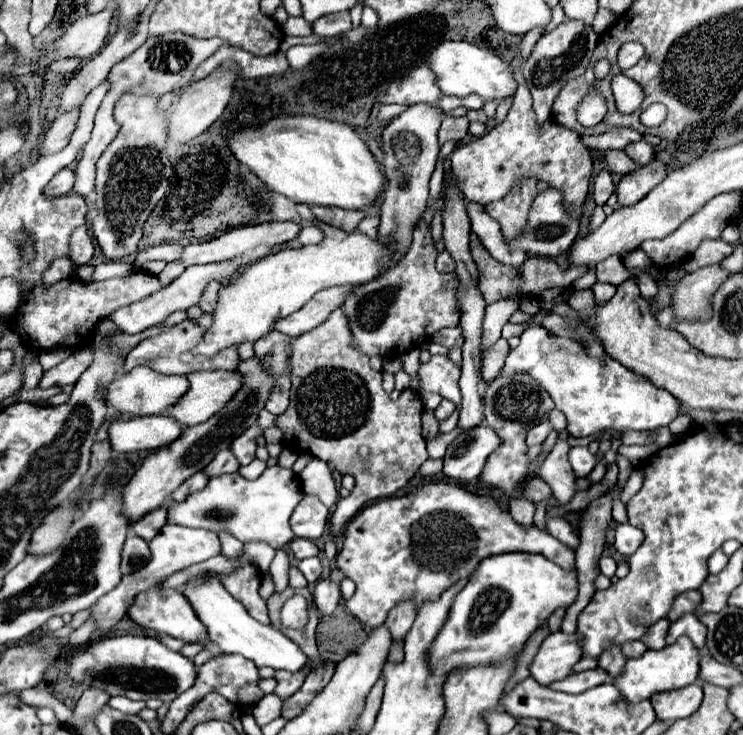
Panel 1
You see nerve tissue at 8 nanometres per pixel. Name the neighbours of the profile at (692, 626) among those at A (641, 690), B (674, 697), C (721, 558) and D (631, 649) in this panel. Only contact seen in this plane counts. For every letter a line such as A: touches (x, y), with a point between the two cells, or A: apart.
A: touches (685, 638)
B: apart
C: apart
D: apart

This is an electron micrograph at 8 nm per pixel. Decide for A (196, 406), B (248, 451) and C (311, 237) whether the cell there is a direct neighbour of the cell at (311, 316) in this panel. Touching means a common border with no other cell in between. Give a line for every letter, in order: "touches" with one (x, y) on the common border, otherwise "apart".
A: apart
B: apart
C: apart

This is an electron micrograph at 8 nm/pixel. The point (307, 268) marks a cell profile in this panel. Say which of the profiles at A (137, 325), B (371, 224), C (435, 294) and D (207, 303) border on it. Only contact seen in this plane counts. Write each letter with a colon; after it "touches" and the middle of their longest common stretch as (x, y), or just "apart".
A: touches (230, 278)
B: touches (366, 235)
C: touches (377, 277)
D: touches (216, 298)

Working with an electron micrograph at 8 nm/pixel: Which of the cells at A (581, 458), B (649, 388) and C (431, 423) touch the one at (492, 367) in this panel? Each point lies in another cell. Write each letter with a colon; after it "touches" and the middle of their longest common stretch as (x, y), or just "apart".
A: apart
B: touches (504, 362)
C: apart

